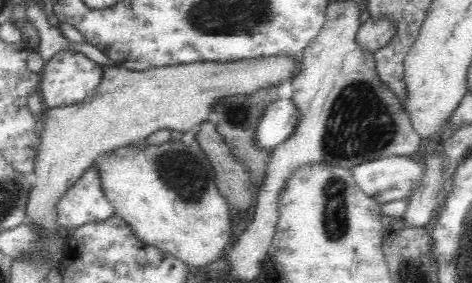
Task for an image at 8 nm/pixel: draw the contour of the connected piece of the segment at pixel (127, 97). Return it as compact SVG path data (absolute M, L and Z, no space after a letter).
M267 55L239 60L224 61L191 61L176 65L161 65L149 67L142 71L132 71L125 64L104 66L100 85L94 93L80 103L57 108L46 108L43 115L43 129L40 135L35 171L32 176L34 187L30 202L26 207L28 221L37 223L45 229L56 231L55 203L58 197L66 193L98 158L112 152L118 147L138 144L148 135L159 129L179 132L196 129L200 124L208 121L218 101L226 97L248 96L260 89L268 89L282 85L284 81L293 81L301 73L302 58L288 55Z

